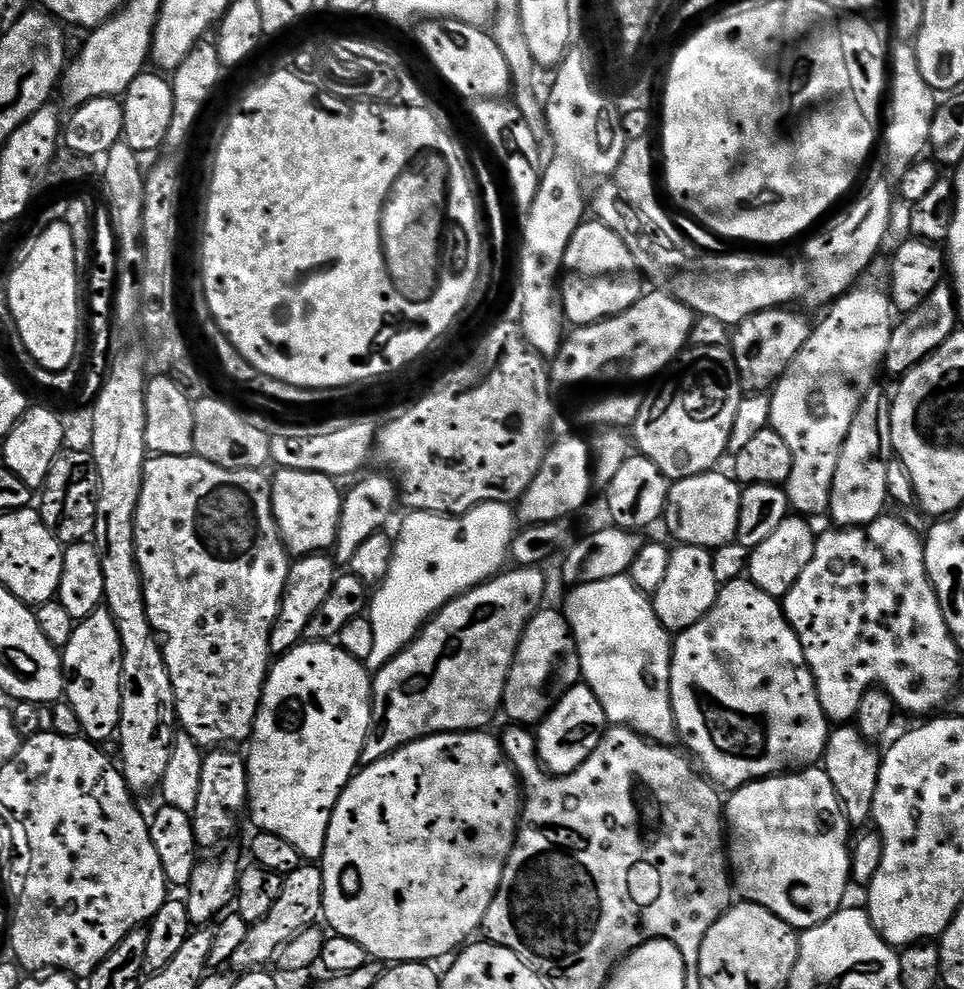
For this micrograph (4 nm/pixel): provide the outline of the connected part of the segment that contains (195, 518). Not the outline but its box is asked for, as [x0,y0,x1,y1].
[133,454,290,750]

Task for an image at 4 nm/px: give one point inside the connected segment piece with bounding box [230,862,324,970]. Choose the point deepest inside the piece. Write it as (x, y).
(301, 901)

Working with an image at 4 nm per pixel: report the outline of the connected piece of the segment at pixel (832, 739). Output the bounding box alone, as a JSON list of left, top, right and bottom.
[822,726,881,830]

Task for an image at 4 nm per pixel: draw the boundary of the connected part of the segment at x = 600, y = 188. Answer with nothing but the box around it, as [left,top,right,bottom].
[590,178,810,326]

